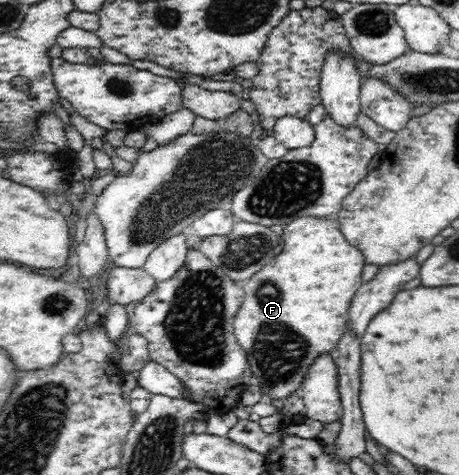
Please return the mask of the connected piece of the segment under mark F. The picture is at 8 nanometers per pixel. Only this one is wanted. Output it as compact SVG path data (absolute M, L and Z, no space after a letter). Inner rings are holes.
M307 216L297 218L286 226L282 236L284 238L282 254L278 254L276 260L272 260L272 262L263 266L242 287L245 295L243 296L240 309L237 311L233 322L234 334L240 345L242 345L242 348L246 351L250 370L254 376L254 382L259 385L260 392L262 392L262 400L267 400L268 402L271 402L271 400L285 400L293 392L299 393L305 381L305 376L309 373L313 362L324 353L330 354L330 352L337 348L338 342L340 342L342 335L346 332L346 312L350 309L350 302L352 302L354 292L358 290L358 287L362 283L362 269L365 265L364 255L346 240L342 231L338 229L336 218L328 219L328 217L316 218Z

